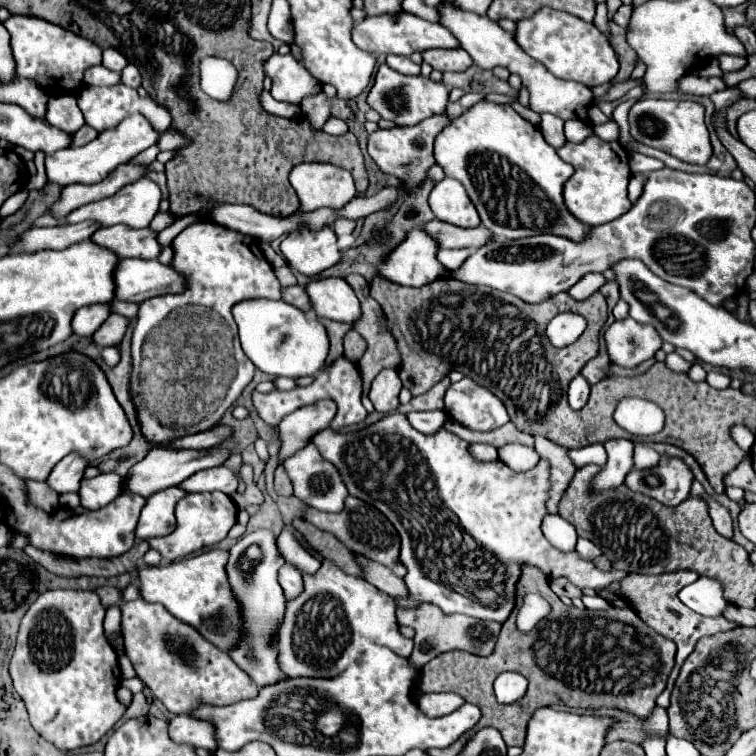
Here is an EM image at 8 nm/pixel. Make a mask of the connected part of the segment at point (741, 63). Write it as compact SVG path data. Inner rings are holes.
M722 54L716 56L722 71L736 71L742 69L747 64L747 58L735 55Z

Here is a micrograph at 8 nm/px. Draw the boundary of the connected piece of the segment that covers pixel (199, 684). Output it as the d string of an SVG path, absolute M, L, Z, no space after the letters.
M138 598L134 602L124 602L120 608L126 656L138 678L170 712L184 714L198 702L226 706L258 694L256 684L224 650L214 648L214 644L202 638L202 634L190 624L176 620L162 604L150 604Z

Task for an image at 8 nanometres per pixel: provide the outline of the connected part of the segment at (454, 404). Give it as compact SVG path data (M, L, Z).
M470 378L450 384L444 396L444 410L458 424L478 432L496 430L510 420L504 404Z

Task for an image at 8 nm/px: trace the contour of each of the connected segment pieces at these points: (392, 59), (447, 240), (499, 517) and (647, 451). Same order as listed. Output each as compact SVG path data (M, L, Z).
M390 54L390 56L386 56L386 64L390 68L394 68L396 72L400 72L400 74L408 74L408 76L418 76L420 74L420 66L414 64L406 56L394 56L394 54Z
M430 220L422 226L422 230L438 242L440 248L470 248L468 244L474 244L472 248L480 248L490 240L490 232L484 226L478 228L458 228L440 220Z
M394 412L384 420L350 434L340 434L326 428L316 434L312 442L318 446L320 454L340 470L350 496L378 508L398 530L402 540L400 562L408 568L408 574L404 576L408 594L394 598L396 608L436 604L446 614L466 614L480 620L504 622L514 608L514 586L518 582L522 564L534 564L550 578L564 576L578 588L606 588L612 582L628 576L622 570L602 572L592 562L580 560L576 552L564 554L556 550L542 536L540 522L546 516L544 500L548 488L546 460L540 460L536 468L522 474L512 472L500 460L478 464L468 452L468 442L444 428L434 436L424 436L414 430L400 412Z
M636 444L634 446L634 470L654 468L654 464L660 464L660 454L654 452L646 444Z

